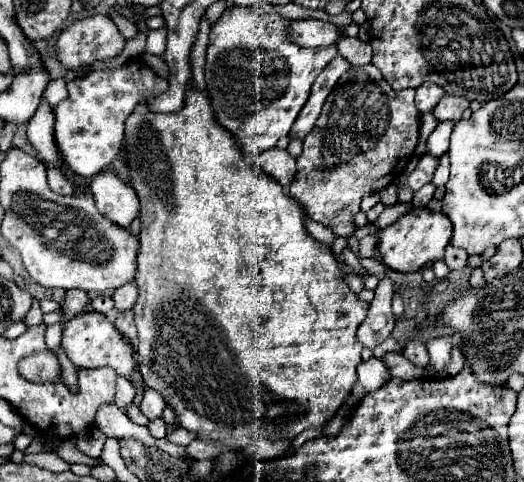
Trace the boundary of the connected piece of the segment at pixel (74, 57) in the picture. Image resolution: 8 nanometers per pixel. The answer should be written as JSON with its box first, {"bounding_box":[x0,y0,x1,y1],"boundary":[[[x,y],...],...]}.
{"bounding_box":[58,16,126,74],"boundary":[[[92,16],[92,18],[84,18],[76,24],[72,24],[68,30],[64,30],[60,36],[58,36],[58,60],[68,68],[68,70],[74,70],[74,72],[84,72],[88,74],[88,66],[92,62],[98,62],[98,60],[108,60],[108,58],[114,58],[122,52],[126,44],[126,38],[120,34],[120,30],[116,28],[116,24],[108,18],[108,16]]]}

